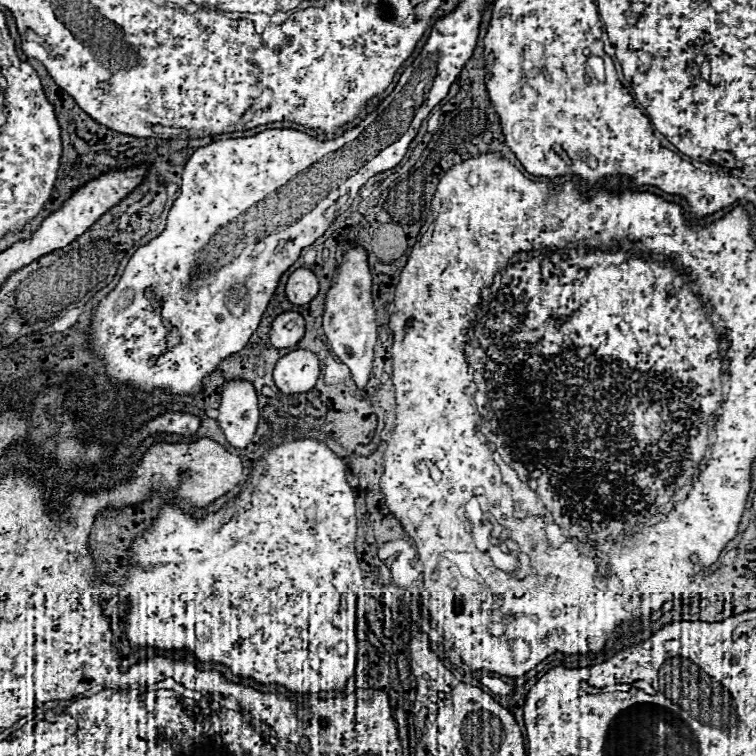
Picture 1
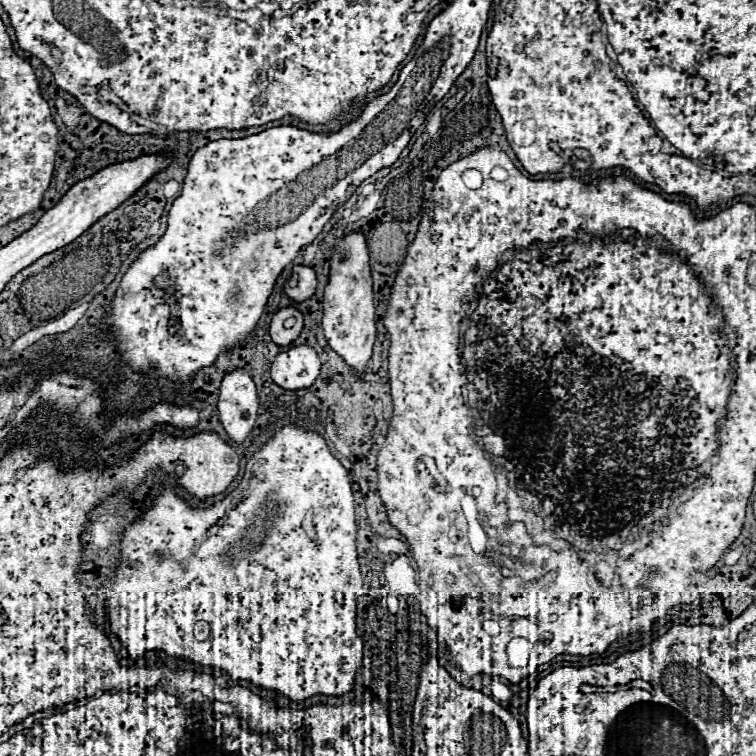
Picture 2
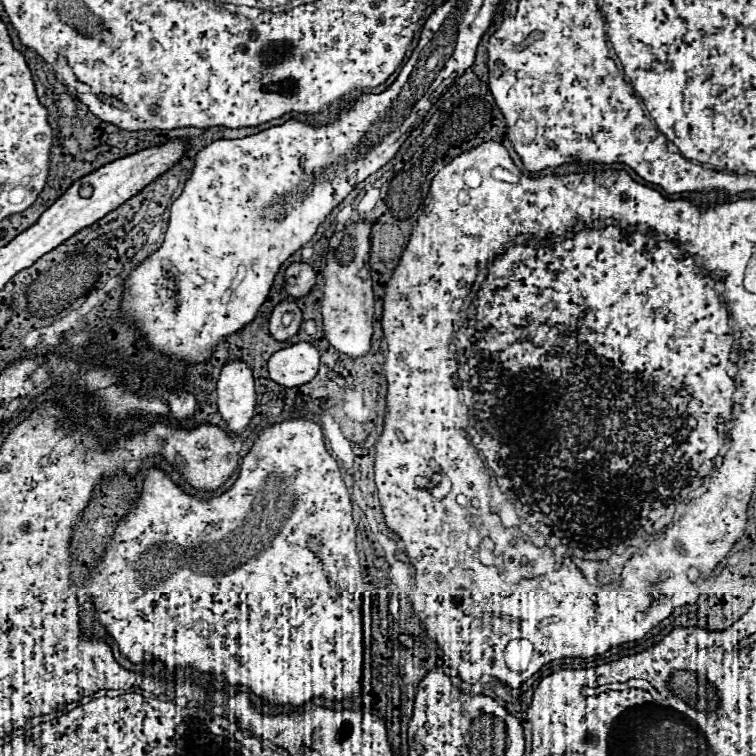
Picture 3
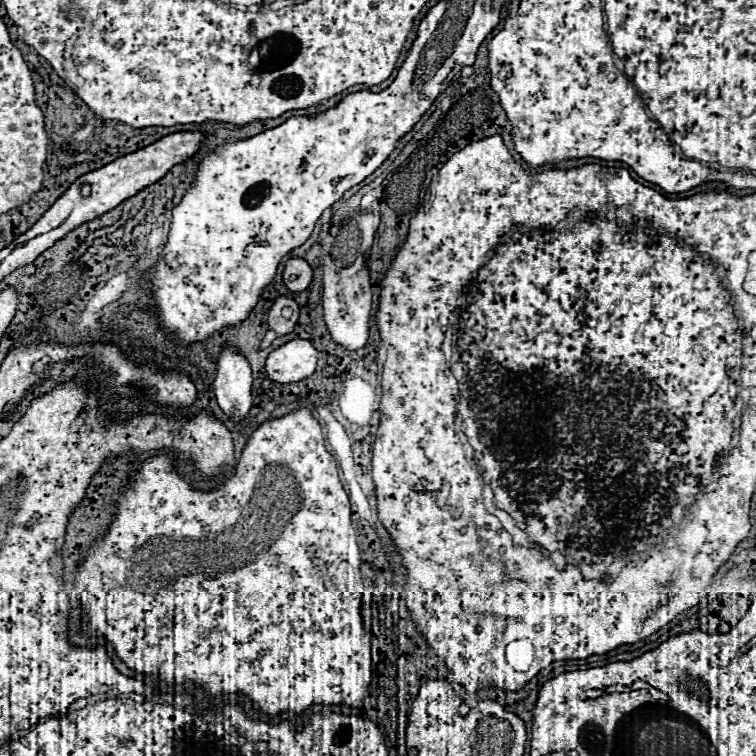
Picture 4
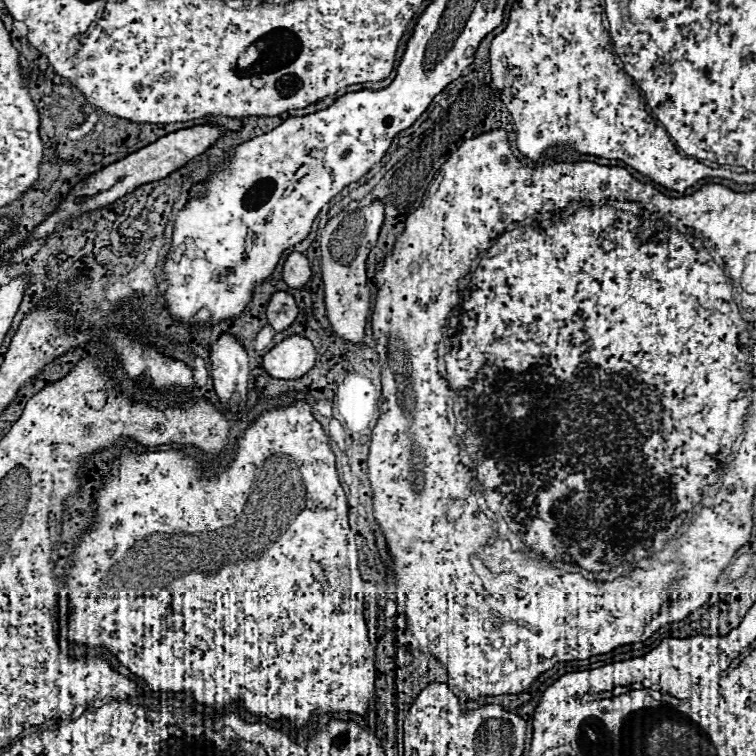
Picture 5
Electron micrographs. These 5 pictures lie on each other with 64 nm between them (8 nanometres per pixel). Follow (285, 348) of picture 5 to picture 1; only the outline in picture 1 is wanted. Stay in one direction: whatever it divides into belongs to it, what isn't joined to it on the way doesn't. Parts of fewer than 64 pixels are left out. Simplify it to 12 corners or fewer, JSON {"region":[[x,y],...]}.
{"region":[[308,350],[278,360],[274,382],[284,394],[310,392],[320,362]]}

